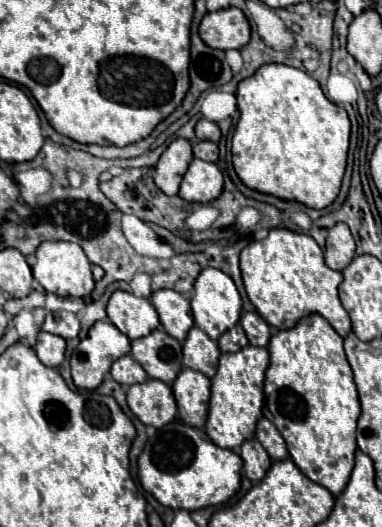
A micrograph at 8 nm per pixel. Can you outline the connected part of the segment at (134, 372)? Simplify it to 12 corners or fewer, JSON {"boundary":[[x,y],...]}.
{"boundary":[[131,355],[111,365],[111,377],[121,385],[135,385],[147,373]]}

